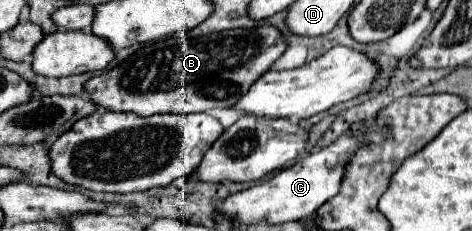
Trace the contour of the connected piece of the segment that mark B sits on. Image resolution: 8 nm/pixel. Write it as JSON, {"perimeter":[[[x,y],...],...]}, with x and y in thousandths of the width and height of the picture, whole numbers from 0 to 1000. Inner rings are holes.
{"perimeter":[[[574,108],[468,134],[434,160],[375,143],[375,160],[350,160],[341,177],[303,195],[239,299],[227,299],[214,325],[193,333],[176,368],[176,385],[180,403],[189,403],[189,429],[206,463],[218,463],[227,481],[278,481],[299,506],[324,489],[422,489],[456,463],[494,463],[506,437],[506,420],[523,394],[523,377],[532,377],[604,229],[604,212],[604,169]]]}

